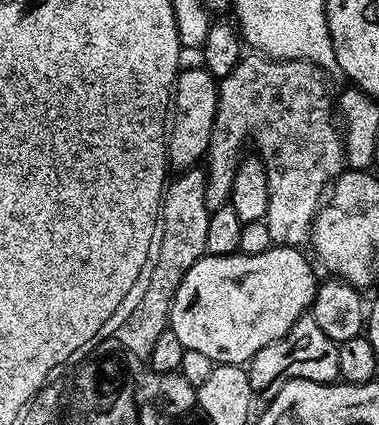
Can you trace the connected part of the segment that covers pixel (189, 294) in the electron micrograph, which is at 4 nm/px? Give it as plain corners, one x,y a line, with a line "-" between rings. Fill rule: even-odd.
272,245
267,252
257,252
255,254
228,254
227,256
215,256
214,254
206,254
187,272
187,276
183,276
183,280
179,284
179,288
173,297
171,304
171,312
169,313
168,329
175,332
175,336
179,336
179,344
183,344
185,350
191,352
203,352
203,356
207,356
215,364
223,366
245,366
255,356
255,352
259,352
259,348
267,348
267,344
271,344
275,340
279,340
285,334
288,334
292,326
312,307
313,297
317,295
319,278
313,275
313,266
307,259
301,255
302,251
296,246
279,246

